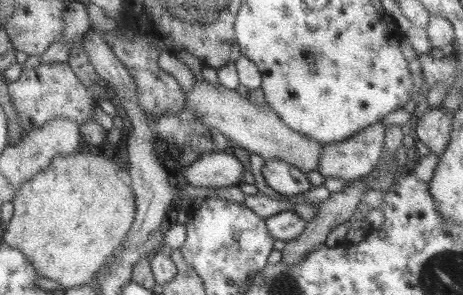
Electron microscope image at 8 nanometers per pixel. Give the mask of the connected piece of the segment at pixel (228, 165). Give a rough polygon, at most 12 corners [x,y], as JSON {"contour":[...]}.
{"contour":[[226,150],[200,155],[183,170],[185,185],[234,187],[245,171]]}

